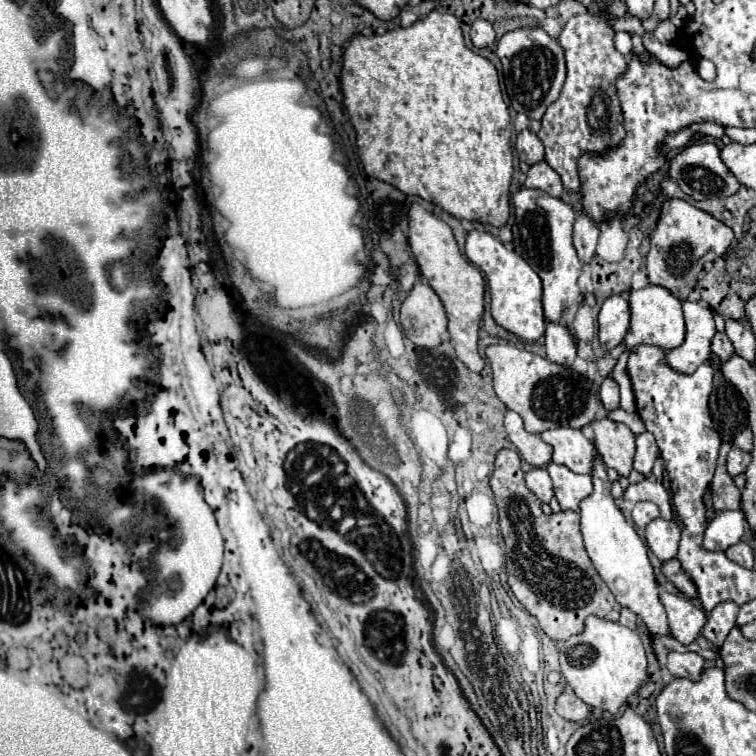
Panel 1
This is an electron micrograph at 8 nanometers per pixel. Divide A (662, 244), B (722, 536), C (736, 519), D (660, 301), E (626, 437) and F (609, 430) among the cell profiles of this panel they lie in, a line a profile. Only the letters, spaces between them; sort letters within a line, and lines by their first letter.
A
B C
D
E F

